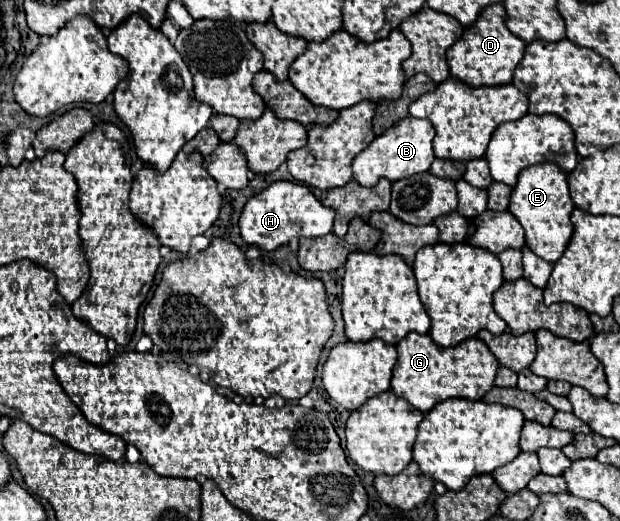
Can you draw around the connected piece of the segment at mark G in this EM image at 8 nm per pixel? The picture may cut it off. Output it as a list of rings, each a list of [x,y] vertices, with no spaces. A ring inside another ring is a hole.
[[[408,333],[398,345],[398,363],[392,375],[392,391],[406,399],[410,405],[428,413],[436,403],[462,397],[478,401],[494,387],[494,375],[500,363],[494,359],[492,351],[478,337],[470,337],[456,347],[440,347],[428,335]]]

